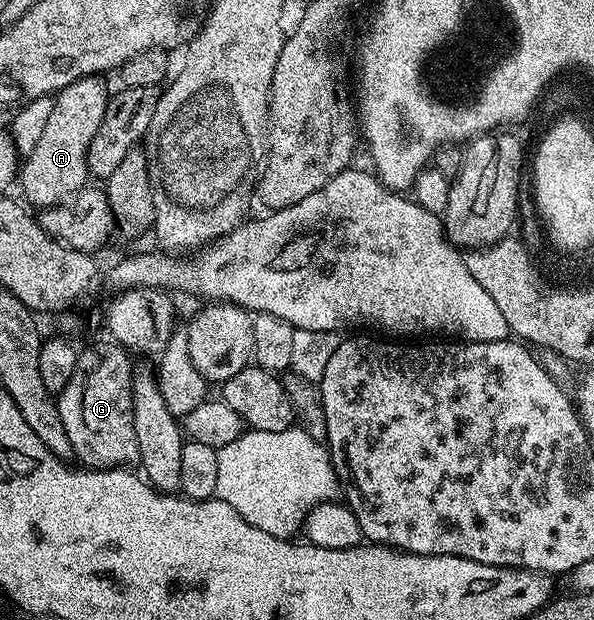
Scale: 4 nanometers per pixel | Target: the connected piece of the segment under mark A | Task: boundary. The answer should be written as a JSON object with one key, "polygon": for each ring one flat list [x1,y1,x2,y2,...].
{"polygon":[[99,74,82,76,77,82,54,93,53,114,49,114,48,122,41,133,40,140,37,141,37,146,33,146,33,150,22,161,17,173,18,187,23,187,22,199,32,209,42,210,52,208,54,204,66,204,88,183,89,142,93,142,93,134,97,134,105,118,109,99,107,84,103,80,106,79]]}

